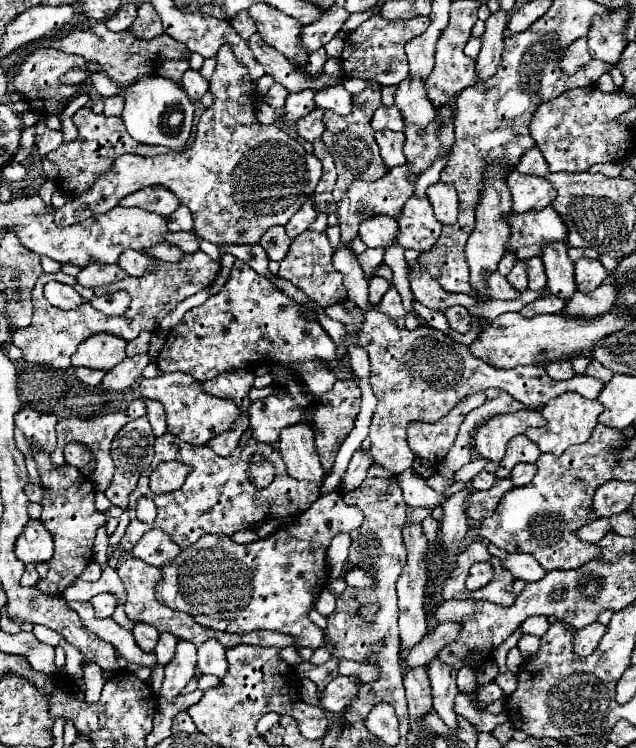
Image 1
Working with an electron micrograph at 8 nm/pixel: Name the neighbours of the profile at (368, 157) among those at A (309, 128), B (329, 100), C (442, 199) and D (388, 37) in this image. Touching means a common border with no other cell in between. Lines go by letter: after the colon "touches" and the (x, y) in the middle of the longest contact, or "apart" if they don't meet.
A: touches (324, 125)
B: touches (338, 113)
C: apart
D: touches (375, 81)

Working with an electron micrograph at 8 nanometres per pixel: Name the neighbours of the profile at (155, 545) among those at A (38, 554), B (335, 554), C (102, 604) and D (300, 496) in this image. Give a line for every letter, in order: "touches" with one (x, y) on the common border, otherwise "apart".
A: apart
B: apart
C: apart
D: touches (163, 531)

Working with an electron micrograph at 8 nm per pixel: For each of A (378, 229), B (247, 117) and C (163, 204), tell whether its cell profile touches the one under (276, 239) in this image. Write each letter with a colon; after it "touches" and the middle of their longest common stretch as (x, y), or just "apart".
A: apart
B: touches (269, 229)
C: apart

